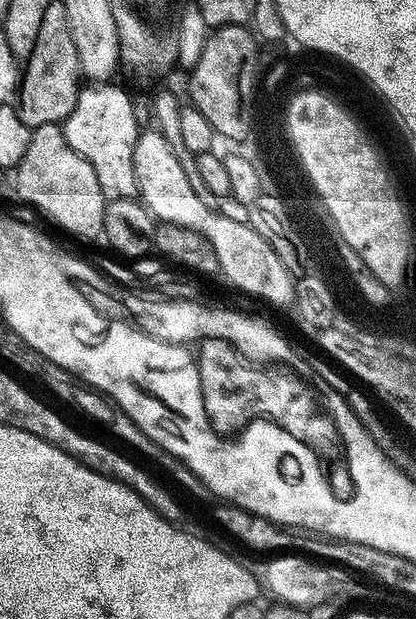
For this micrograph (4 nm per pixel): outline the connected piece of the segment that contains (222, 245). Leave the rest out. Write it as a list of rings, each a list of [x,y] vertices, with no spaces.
[[[158,128],[150,129],[144,129],[140,133],[133,152],[133,168],[137,172],[139,198],[148,213],[159,222],[181,224],[205,236],[209,244],[213,244],[213,252],[217,252],[222,277],[227,277],[226,281],[231,286],[239,282],[239,278],[247,278],[247,274],[243,274],[239,266],[243,266],[243,262],[247,262],[251,254],[259,254],[259,258],[251,258],[251,262],[267,262],[267,266],[271,266],[271,258],[278,258],[277,252],[273,252],[267,241],[257,231],[251,229],[246,221],[238,217],[230,218],[201,204],[196,193],[192,191],[181,164],[177,164],[177,156],[173,156],[169,140],[165,140],[165,136]]]

